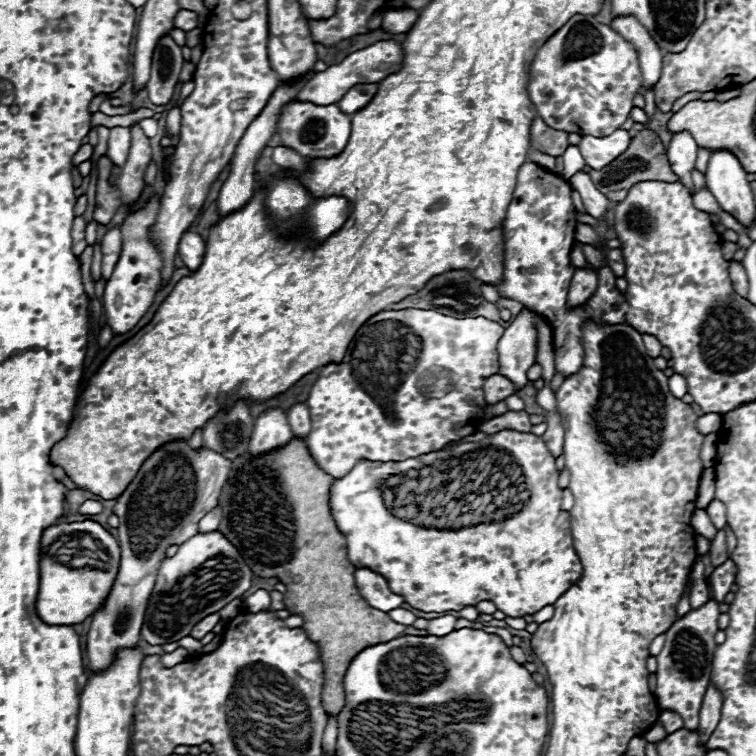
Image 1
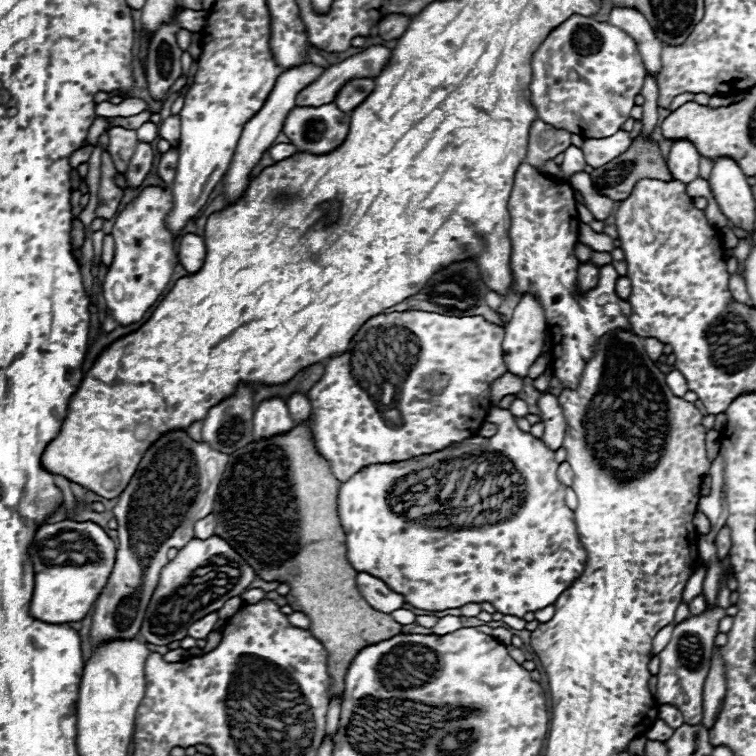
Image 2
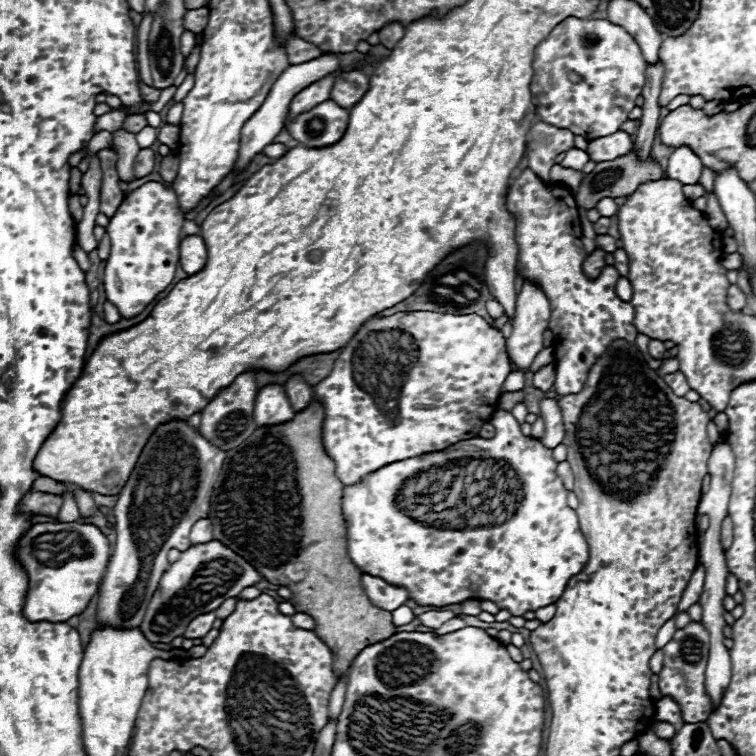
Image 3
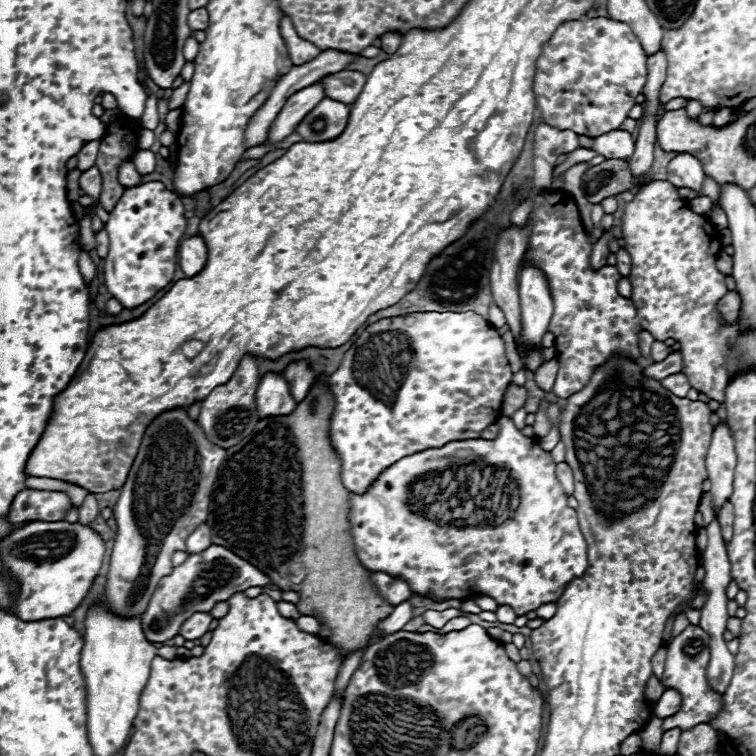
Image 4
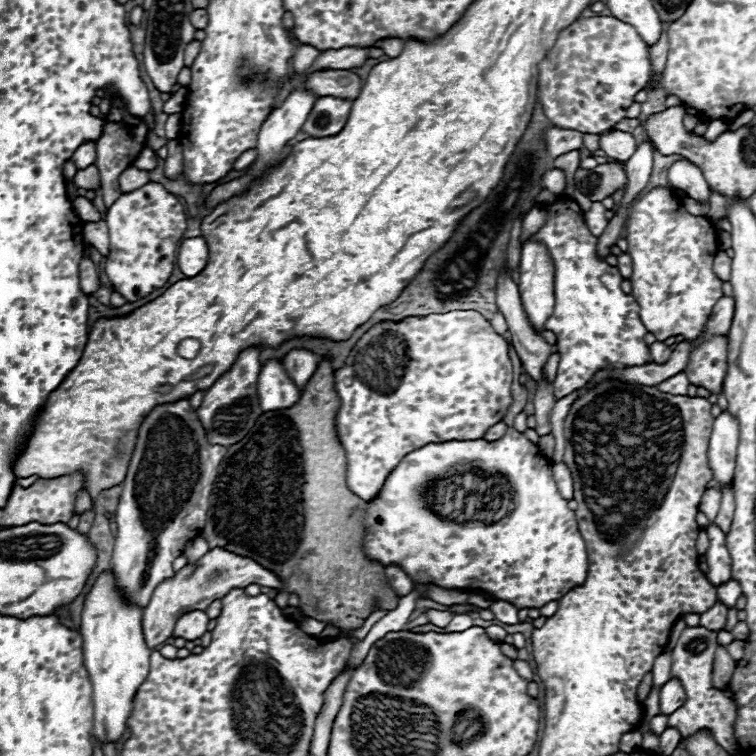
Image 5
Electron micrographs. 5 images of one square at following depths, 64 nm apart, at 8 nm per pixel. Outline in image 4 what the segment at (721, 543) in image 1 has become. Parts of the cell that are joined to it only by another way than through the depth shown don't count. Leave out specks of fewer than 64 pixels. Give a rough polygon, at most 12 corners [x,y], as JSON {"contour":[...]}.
{"contour":[[726,500],[718,512],[718,524],[726,542],[732,538],[734,506]]}

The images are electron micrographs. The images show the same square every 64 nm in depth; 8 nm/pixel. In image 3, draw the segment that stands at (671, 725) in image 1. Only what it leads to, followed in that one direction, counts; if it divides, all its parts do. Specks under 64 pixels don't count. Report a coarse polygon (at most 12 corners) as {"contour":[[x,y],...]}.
{"contour":[[670,696],[656,700],[656,720],[682,728],[680,706]]}

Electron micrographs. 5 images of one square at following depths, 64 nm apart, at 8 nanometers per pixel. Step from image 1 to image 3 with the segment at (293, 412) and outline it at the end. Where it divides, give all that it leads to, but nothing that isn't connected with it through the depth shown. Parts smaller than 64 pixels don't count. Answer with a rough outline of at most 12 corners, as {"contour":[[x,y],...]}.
{"contour":[[300,374],[286,382],[294,412],[308,406],[312,386]]}

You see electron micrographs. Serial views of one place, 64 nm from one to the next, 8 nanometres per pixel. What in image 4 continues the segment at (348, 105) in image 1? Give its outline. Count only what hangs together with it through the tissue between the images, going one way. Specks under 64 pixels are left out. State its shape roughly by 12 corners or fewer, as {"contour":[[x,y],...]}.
{"contour":[[342,70],[318,82],[332,100],[352,104],[366,84],[360,72]]}

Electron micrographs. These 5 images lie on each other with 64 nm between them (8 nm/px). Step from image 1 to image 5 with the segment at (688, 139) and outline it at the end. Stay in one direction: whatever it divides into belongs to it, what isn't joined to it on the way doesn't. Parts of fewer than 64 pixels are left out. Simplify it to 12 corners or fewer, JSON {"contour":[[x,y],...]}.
{"contour":[[688,160],[674,162],[668,180],[700,204],[710,200],[702,172]]}

